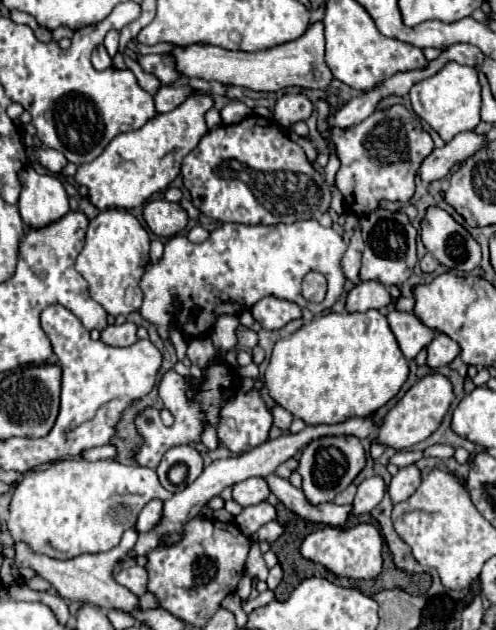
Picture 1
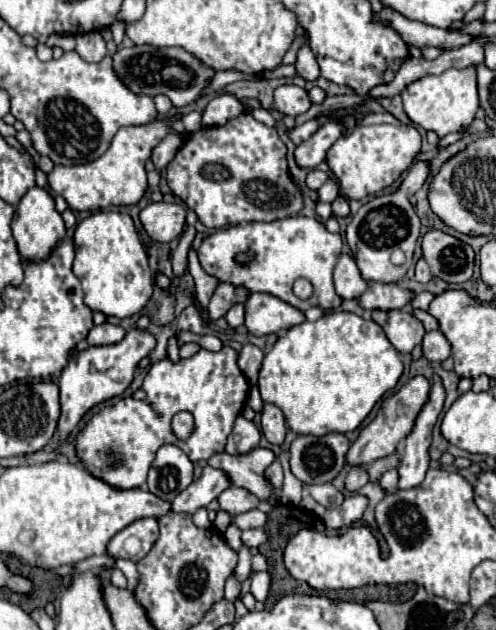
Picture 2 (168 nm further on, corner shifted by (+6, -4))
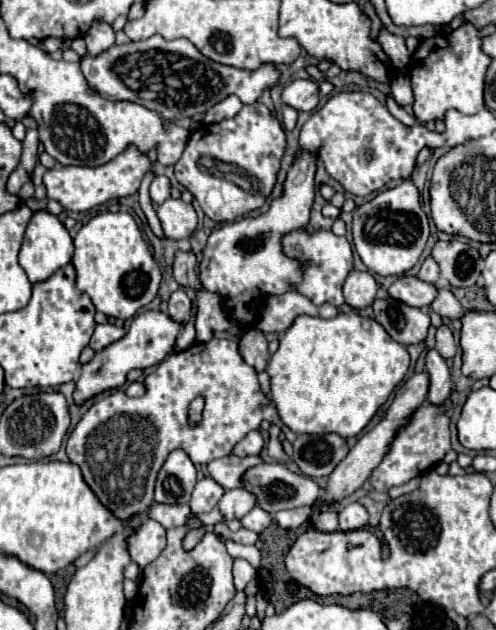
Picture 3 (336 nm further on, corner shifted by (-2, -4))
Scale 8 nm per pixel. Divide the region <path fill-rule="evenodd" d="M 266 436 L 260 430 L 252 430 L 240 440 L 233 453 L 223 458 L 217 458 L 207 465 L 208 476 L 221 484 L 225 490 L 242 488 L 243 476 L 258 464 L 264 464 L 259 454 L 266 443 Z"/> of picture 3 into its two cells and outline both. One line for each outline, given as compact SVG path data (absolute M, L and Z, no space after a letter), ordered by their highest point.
M260 429L252 430L243 440L240 440L239 443L235 445L232 454L240 458L250 455L259 455L265 446L265 439L266 436Z
M235 454L217 458L207 465L208 476L221 484L225 490L242 488L243 476L258 464L264 464L264 460L259 455L250 455L240 458Z

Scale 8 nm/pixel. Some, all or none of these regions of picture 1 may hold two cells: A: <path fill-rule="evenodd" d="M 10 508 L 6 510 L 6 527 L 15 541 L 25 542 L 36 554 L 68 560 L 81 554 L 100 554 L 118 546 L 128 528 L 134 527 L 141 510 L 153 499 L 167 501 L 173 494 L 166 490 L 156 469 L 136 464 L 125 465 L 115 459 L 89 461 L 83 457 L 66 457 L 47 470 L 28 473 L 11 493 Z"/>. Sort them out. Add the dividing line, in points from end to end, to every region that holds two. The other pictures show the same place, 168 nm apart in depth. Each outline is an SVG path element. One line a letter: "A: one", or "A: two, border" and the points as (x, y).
A: one

